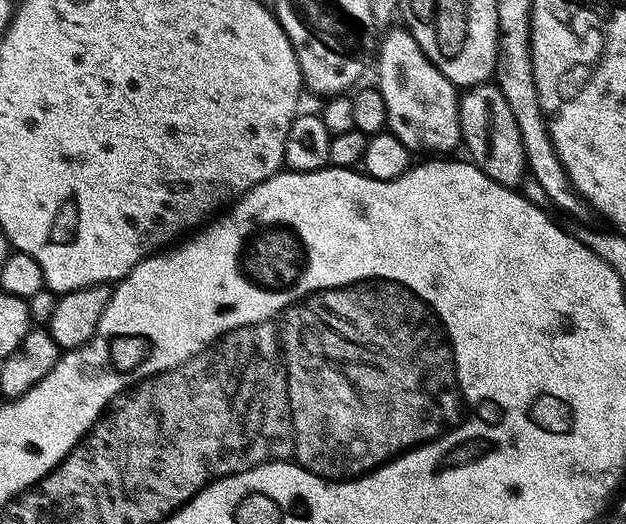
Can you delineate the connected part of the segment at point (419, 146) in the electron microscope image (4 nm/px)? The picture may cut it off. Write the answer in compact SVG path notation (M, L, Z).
M394 26L386 33L387 36L381 37L380 43L376 48L376 68L378 64L378 80L376 87L384 94L384 106L388 106L388 118L386 119L388 131L396 138L400 138L400 142L404 142L404 146L410 149L411 153L430 152L426 154L450 154L454 147L462 144L462 131L460 130L460 114L458 113L458 102L460 99L459 89L452 82L448 82L448 78L444 78L444 74L440 74L440 70L436 70L436 66L424 54L424 50L420 50L420 46L416 42L416 38L412 38L412 34L406 31L405 27Z

